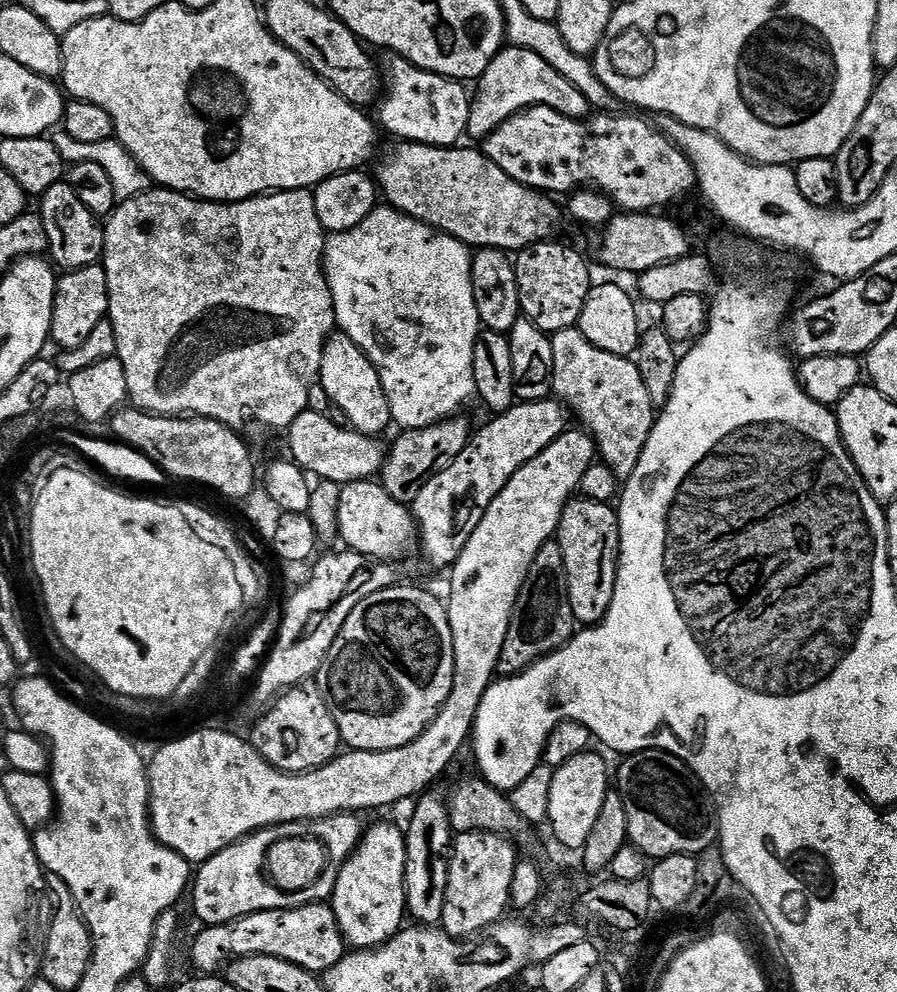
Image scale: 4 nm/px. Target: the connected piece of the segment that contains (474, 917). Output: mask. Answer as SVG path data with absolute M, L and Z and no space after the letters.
M462 832L453 839L449 858L445 905L438 912L445 932L457 938L472 938L484 928L505 919L512 899L510 882L518 859L517 845L496 832Z

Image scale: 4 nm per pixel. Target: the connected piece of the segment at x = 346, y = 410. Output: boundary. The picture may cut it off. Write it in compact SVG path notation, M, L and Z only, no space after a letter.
M343 334L329 336L324 344L318 384L319 387L324 387L325 394L340 407L341 414L348 419L345 421L356 431L367 436L379 437L380 432L390 428L390 402L380 381L380 372L350 337Z

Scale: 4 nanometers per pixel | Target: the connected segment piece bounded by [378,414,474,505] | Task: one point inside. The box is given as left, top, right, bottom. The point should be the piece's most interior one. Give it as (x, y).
(419, 454)

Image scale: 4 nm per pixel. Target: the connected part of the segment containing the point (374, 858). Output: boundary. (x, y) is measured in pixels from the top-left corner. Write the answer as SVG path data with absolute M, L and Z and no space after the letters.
M376 824L372 829L361 835L360 843L352 849L345 859L338 874L338 882L332 891L331 905L336 915L336 926L340 935L353 949L377 948L395 936L401 928L405 927L405 904L407 894L404 892L404 875L406 874L407 842L405 833L392 824Z

